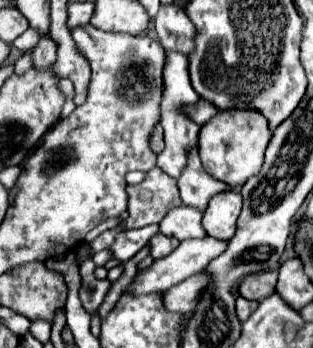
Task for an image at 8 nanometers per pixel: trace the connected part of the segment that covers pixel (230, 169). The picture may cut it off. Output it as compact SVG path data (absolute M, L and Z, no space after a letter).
M219 110L207 124L201 126L199 132L199 158L207 174L215 176L215 180L223 180L227 186L237 188L247 182L255 172L259 172L263 164L265 148L271 140L271 132L267 120L257 110Z

